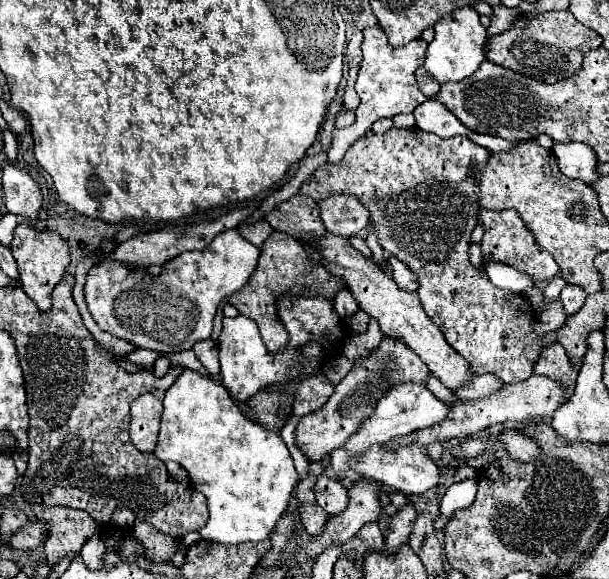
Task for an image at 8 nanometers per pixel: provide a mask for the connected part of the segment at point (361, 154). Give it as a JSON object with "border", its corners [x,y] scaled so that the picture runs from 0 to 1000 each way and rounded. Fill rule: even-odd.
{"border":[[[644,219],[637,230],[598,230],[588,237],[558,282],[535,282],[499,313],[493,333],[529,347],[539,337],[568,333],[588,340],[588,347],[608,364],[608,392],[617,399],[621,420],[631,434],[654,444],[686,475],[686,513],[700,544],[729,575],[736,596],[759,613],[778,648],[811,644],[831,661],[851,661],[877,644],[877,630],[900,596],[916,589],[913,575],[883,582],[874,558],[880,541],[864,509],[821,499],[805,489],[795,461],[778,461],[768,451],[772,402],[785,382],[785,302],[798,288],[805,264],[785,254],[765,237],[722,240],[686,219],[654,223]]]}

